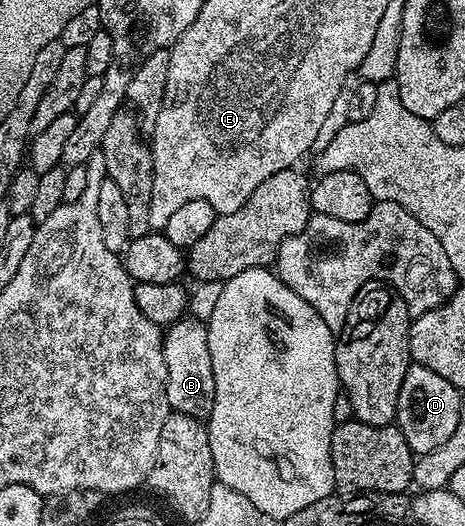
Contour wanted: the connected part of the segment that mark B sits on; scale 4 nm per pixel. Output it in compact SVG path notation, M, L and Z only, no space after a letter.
M185 318L167 325L162 336L166 362L166 398L173 412L207 421L214 406L214 370L210 366L208 329L199 319Z

